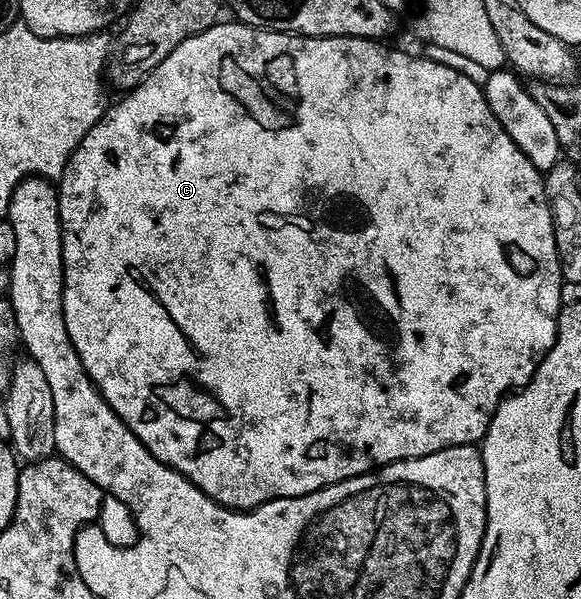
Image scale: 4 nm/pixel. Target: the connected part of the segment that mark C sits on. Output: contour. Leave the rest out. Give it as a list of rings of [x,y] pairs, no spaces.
[[[220,20],[220,21],[217,21],[217,23],[216,23],[216,25],[214,25],[214,26],[212,26],[212,27],[210,27],[210,28],[209,28],[209,29],[208,29],[208,30],[204,30],[204,31],[203,31],[203,32],[202,32],[202,33],[200,33],[200,34],[195,34],[195,35],[194,35],[194,36],[190,36],[190,37],[189,37],[189,38],[187,38],[187,39],[186,39],[186,40],[182,40],[182,44],[178,44],[178,48],[174,48],[174,52],[170,52],[170,56],[166,56],[166,60],[162,60],[162,64],[158,64],[158,68],[154,68],[154,69],[153,69],[153,70],[152,70],[152,71],[151,71],[151,72],[149,72],[149,73],[148,73],[148,75],[147,75],[147,76],[145,76],[145,78],[143,78],[143,80],[142,80],[142,81],[141,81],[141,82],[140,82],[140,83],[139,83],[139,84],[137,84],[137,86],[135,86],[135,87],[134,87],[134,88],[133,88],[133,89],[132,89],[132,90],[129,90],[129,91],[127,91],[127,93],[125,93],[125,94],[124,94],[124,95],[123,95],[123,96],[120,96],[120,97],[117,97],[117,98],[120,98],[120,99],[118,99],[118,100],[117,100],[117,102],[116,102],[116,103],[114,103],[114,104],[113,104],[113,106],[112,106],[112,103],[111,103],[111,105],[109,105],[109,106],[108,106],[108,107],[107,107],[107,109],[105,109],[105,112],[104,112],[104,114],[103,114],[103,115],[102,115],[102,117],[100,117],[100,119],[98,119],[98,120],[97,120],[97,121],[96,121],[96,123],[95,123],[95,124],[94,124],[94,128],[90,128],[90,132],[86,132],[86,136],[82,136],[82,140],[81,140],[81,141],[80,141],[80,143],[79,143],[79,144],[78,144],[78,148],[77,148],[77,149],[76,149],[76,150],[75,150],[75,152],[74,152],[74,153],[72,153],[72,155],[71,155],[71,156],[69,156],[69,157],[68,157],[68,162],[67,162],[67,164],[66,164],[66,165],[65,165],[65,166],[64,166],[64,174],[63,174],[63,175],[62,175],[62,177],[60,177],[60,179],[58,179],[58,197],[59,197],[59,200],[60,200],[60,231],[61,231],[61,232],[62,232],[62,260],[63,260],[63,261],[64,261],[64,295],[63,295],[63,296],[62,296],[62,308],[63,308],[63,309],[64,309],[64,319],[65,319],[65,320],[66,320],[66,332],[70,332],[70,340],[71,340],[71,341],[72,341],[72,343],[73,343],[73,344],[74,344],[74,348],[75,348],[75,349],[76,349],[76,351],[77,351],[77,352],[78,352],[78,356],[79,356],[79,357],[80,357],[80,359],[81,359],[81,360],[82,360],[82,368],[83,368],[83,369],[84,369],[84,371],[85,371],[85,372],[86,372],[86,373],[88,373],[88,375],[89,375],[89,376],[90,376],[90,380],[91,380],[91,381],[92,381],[92,382],[93,382],[93,383],[94,383],[94,384],[95,384],[95,386],[96,386],[96,389],[97,389],[97,390],[99,390],[99,392],[100,392],[100,394],[101,394],[101,395],[102,395],[102,396],[103,396],[103,398],[104,398],[104,399],[105,399],[105,400],[107,400],[107,402],[108,402],[108,403],[109,403],[109,404],[110,404],[110,408],[111,408],[111,409],[112,409],[112,411],[113,411],[113,412],[115,412],[115,413],[116,413],[116,414],[117,414],[117,415],[118,415],[118,417],[119,417],[119,418],[121,418],[121,419],[122,419],[122,420],[123,420],[123,422],[125,422],[125,423],[126,423],[126,425],[127,425],[127,426],[128,426],[128,427],[129,427],[129,428],[130,428],[130,432],[134,432],[134,436],[138,436],[138,440],[142,440],[142,444],[143,444],[143,445],[144,445],[144,446],[145,446],[145,448],[147,448],[147,449],[148,449],[148,451],[150,451],[150,452],[151,452],[151,454],[153,454],[153,456],[155,456],[155,457],[156,457],[156,458],[157,458],[157,459],[158,459],[158,460],[162,460],[162,464],[166,464],[166,465],[167,465],[167,466],[169,466],[169,467],[170,467],[170,468],[174,468],[174,469],[175,469],[175,470],[176,470],[176,471],[178,471],[178,473],[180,473],[180,474],[181,474],[181,475],[182,475],[182,476],[186,476],[186,480],[190,480],[190,481],[191,481],[191,482],[193,482],[193,484],[194,484],[194,485],[196,485],[196,486],[197,486],[197,487],[198,487],[198,488],[199,488],[199,489],[200,489],[200,490],[201,490],[201,491],[202,491],[202,492],[206,492],[206,496],[210,496],[210,497],[211,497],[211,498],[212,498],[212,499],[213,499],[213,500],[214,500],[214,501],[215,501],[215,502],[216,502],[216,503],[218,503],[218,505],[220,505],[220,506],[226,506],[226,507],[228,507],[228,509],[230,509],[230,510],[252,510],[252,509],[254,509],[254,508],[255,508],[255,506],[261,506],[261,505],[262,505],[262,504],[266,504],[266,503],[267,503],[267,502],[269,502],[269,501],[270,501],[270,500],[274,500],[274,499],[275,499],[275,498],[297,498],[297,497],[298,497],[298,496],[306,496],[306,495],[307,495],[307,494],[309,494],[309,493],[310,493],[310,492],[314,492],[314,491],[315,491],[315,490],[320,490],[320,489],[321,489],[321,488],[322,488],[322,487],[324,487],[324,486],[329,486],[329,485],[330,485],[330,484],[338,484],[338,483],[339,483],[339,482],[341,482],[341,481],[342,481],[342,480],[346,480],[346,479],[347,479],[347,478],[353,478],[353,477],[354,477],[354,476],[358,476],[358,475],[359,475],[359,474],[367,474],[367,473],[369,473],[369,472],[372,472],[372,471],[375,471],[375,470],[376,470],[376,469],[377,469],[377,468],[379,468],[379,467],[382,467],[382,466],[389,466],[389,464],[390,464],[390,463],[391,463],[391,462],[401,462],[401,461],[402,461],[402,460],[406,460],[406,459],[407,459],[407,458],[417,458],[417,457],[418,457],[418,456],[426,456],[426,455],[427,455],[427,454],[433,454],[433,453],[434,453],[434,452],[438,452],[438,451],[439,451],[439,450],[441,450],[441,449],[442,449],[442,448],[450,448],[450,447],[451,447],[451,446],[471,446],[471,445],[473,445],[473,444],[480,444],[480,443],[483,443],[483,440],[484,440],[484,433],[486,433],[486,431],[488,431],[488,425],[489,425],[489,424],[490,424],[490,420],[491,420],[491,419],[492,419],[492,417],[493,417],[493,416],[494,416],[494,412],[495,412],[495,411],[496,411],[496,409],[497,409],[497,408],[499,408],[499,407],[500,407],[500,404],[501,404],[501,402],[503,402],[503,401],[504,401],[504,399],[505,399],[505,397],[506,397],[506,395],[507,395],[507,394],[508,394],[508,393],[509,393],[509,392],[512,392],[512,391],[515,391],[515,390],[516,390],[516,389],[517,389],[517,388],[523,388],[523,387],[525,387],[525,386],[527,386],[527,384],[528,384],[528,382],[529,382],[529,380],[530,380],[530,379],[532,379],[532,377],[533,377],[533,376],[534,376],[534,372],[535,372],[535,371],[536,371],[536,370],[537,370],[537,368],[539,368],[539,367],[540,367],[540,362],[541,362],[541,361],[542,361],[542,359],[543,359],[543,358],[545,358],[545,356],[547,356],[547,355],[548,355],[548,353],[549,353],[549,352],[550,352],[550,348],[551,348],[551,347],[552,347],[552,345],[553,345],[553,344],[554,344],[554,340],[555,340],[555,339],[556,339],[556,320],[557,320],[557,318],[559,318],[559,316],[560,316],[560,311],[561,311],[561,309],[562,309],[562,305],[561,305],[561,303],[560,303],[560,285],[561,285],[561,283],[562,283],[562,279],[561,279],[561,276],[560,276],[560,257],[559,257],[559,256],[558,256],[558,248],[557,248],[557,247],[556,247],[556,241],[555,241],[555,240],[554,240],[554,224],[553,224],[553,223],[552,223],[552,210],[551,210],[551,209],[550,209],[550,208],[549,208],[549,206],[548,206],[548,197],[547,197],[547,196],[546,196],[546,192],[545,192],[545,191],[544,191],[544,179],[543,179],[543,177],[542,177],[542,174],[541,174],[541,171],[539,171],[539,170],[536,170],[536,169],[535,169],[535,168],[534,168],[534,164],[530,164],[530,160],[526,160],[526,152],[522,152],[522,148],[518,148],[518,144],[514,144],[514,140],[510,140],[510,136],[506,136],[506,128],[502,128],[502,124],[498,124],[498,120],[497,120],[497,119],[496,119],[496,117],[495,117],[495,116],[494,116],[494,112],[490,112],[490,104],[486,104],[486,96],[485,96],[485,95],[484,95],[484,87],[483,87],[483,85],[481,85],[481,83],[480,83],[480,82],[479,82],[479,81],[477,81],[477,82],[475,82],[475,80],[474,80],[474,79],[472,79],[472,78],[471,78],[471,76],[470,76],[470,75],[468,75],[468,74],[463,74],[463,72],[462,72],[462,71],[460,71],[460,70],[455,70],[455,68],[454,68],[454,67],[452,67],[452,66],[447,66],[447,64],[446,64],[446,63],[444,63],[444,62],[435,62],[435,60],[434,60],[434,59],[432,59],[432,58],[419,58],[419,56],[418,56],[418,55],[416,55],[416,54],[407,54],[407,52],[406,52],[406,51],[404,51],[404,50],[391,50],[391,48],[390,48],[390,47],[388,47],[388,46],[384,46],[384,45],[388,45],[388,44],[385,44],[385,43],[384,43],[384,42],[383,42],[383,41],[380,41],[380,40],[377,40],[377,39],[374,39],[374,38],[307,38],[307,37],[306,37],[306,36],[302,36],[302,35],[301,35],[301,34],[287,34],[287,33],[286,33],[286,32],[282,32],[282,31],[281,31],[281,30],[261,30],[261,29],[260,29],[260,27],[259,27],[259,26],[247,26],[247,25],[246,25],[246,23],[245,23],[245,22],[242,22],[242,21],[239,21],[239,20],[231,20],[231,21],[232,21],[232,22],[224,22],[224,21],[225,21],[225,20]]]

